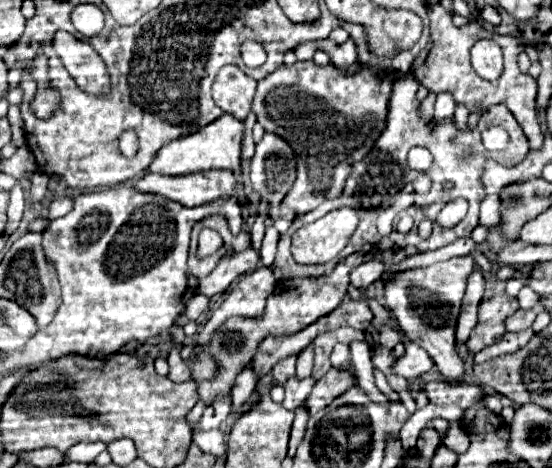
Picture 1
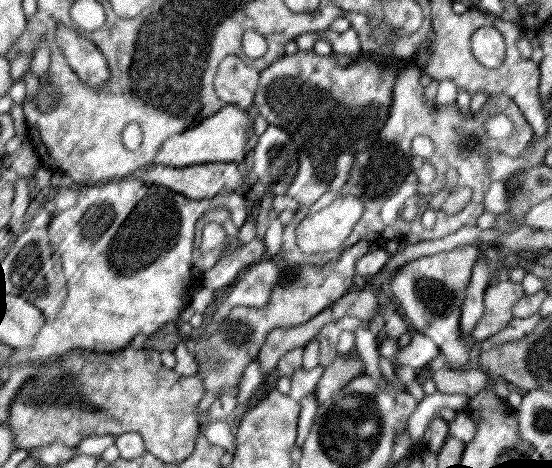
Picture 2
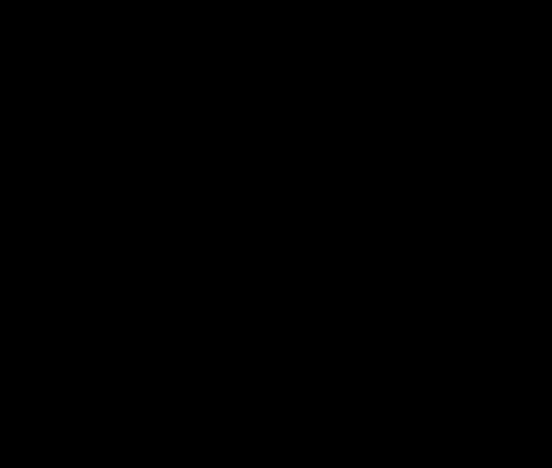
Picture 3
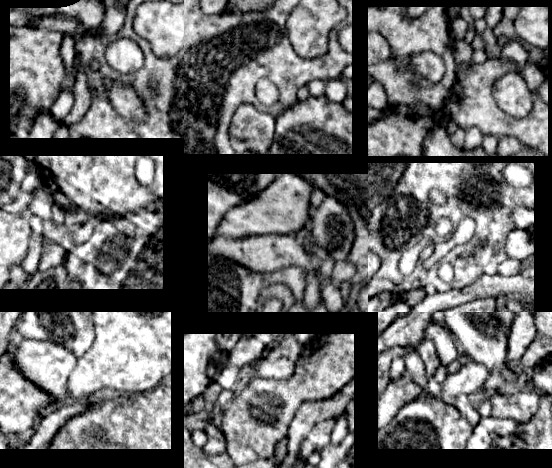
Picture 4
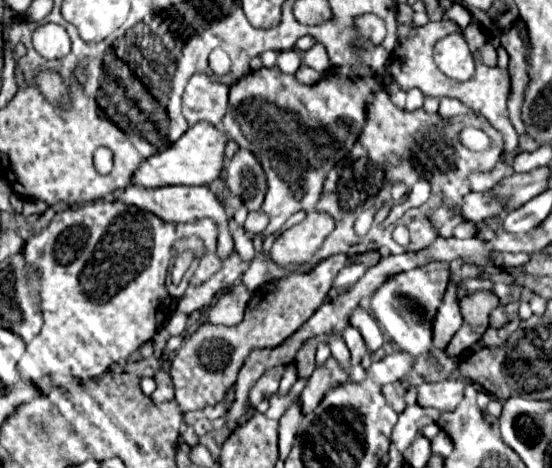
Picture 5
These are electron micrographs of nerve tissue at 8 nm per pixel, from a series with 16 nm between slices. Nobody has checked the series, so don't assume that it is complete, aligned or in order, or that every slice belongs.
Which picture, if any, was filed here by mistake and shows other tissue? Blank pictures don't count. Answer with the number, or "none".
none

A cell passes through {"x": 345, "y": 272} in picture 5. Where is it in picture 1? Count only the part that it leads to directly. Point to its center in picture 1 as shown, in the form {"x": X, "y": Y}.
{"x": 370, "y": 272}

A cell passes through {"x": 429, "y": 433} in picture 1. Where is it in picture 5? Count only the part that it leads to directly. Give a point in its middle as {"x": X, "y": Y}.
{"x": 417, "y": 456}

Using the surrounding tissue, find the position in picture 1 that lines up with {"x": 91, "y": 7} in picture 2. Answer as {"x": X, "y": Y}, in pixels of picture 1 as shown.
{"x": 90, "y": 13}

